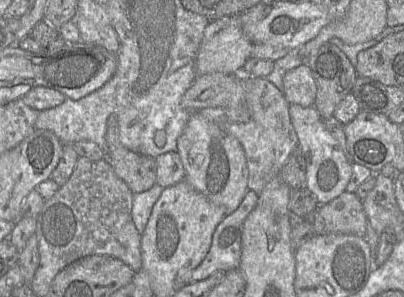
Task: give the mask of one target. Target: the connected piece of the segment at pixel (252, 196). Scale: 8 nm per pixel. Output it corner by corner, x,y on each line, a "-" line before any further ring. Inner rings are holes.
248,189
239,207
218,224
210,249
203,261
192,271
190,281
201,281
217,271
226,273
239,268
243,223
255,208
258,195

